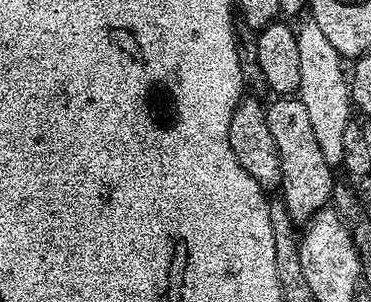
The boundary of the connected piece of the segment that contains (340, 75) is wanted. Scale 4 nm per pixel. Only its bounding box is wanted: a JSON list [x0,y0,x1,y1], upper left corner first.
[297,20,353,167]

